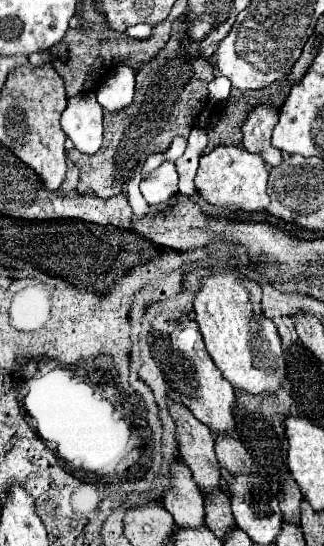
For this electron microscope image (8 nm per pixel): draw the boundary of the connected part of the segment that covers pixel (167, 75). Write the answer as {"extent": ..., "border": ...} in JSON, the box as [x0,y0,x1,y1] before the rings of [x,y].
{"extent":[67,16,215,200],"border":[[[185,16],[177,18],[165,48],[155,56],[155,60],[147,62],[147,66],[139,70],[133,104],[127,106],[127,110],[119,110],[119,114],[103,116],[101,148],[95,154],[81,154],[75,148],[67,150],[67,158],[79,168],[79,194],[93,192],[103,200],[117,196],[125,182],[123,176],[141,162],[143,154],[165,152],[175,136],[189,136],[195,118],[207,104],[207,84],[215,78],[209,62],[195,54],[197,48],[199,44],[185,36]]]}

